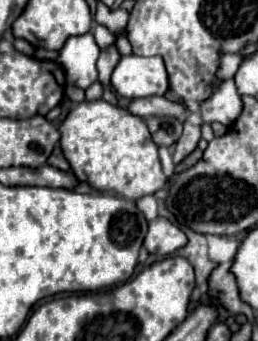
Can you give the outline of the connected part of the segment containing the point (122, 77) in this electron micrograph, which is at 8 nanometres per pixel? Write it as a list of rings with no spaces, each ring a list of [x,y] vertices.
[[[120,57],[110,83],[114,91],[126,99],[164,95],[168,89],[168,77],[166,67],[162,65],[162,57]]]

